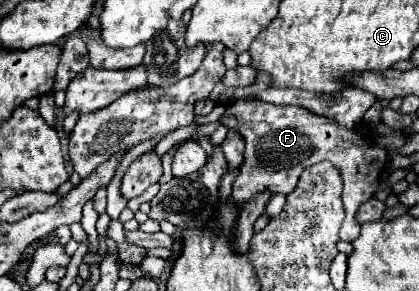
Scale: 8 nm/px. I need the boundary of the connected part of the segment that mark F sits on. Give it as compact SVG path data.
M240 99L230 103L220 121L228 129L240 131L246 139L244 179L236 179L232 185L232 199L236 201L236 205L242 207L248 199L264 189L288 195L296 187L298 177L306 167L310 167L312 163L330 161L340 169L344 179L342 201L346 209L346 219L340 229L340 239L354 241L360 235L356 211L364 201L376 195L380 175L388 163L388 151L374 145L370 137L366 137L364 127L346 129L340 127L334 119L316 115L308 109L296 105L272 105L258 99Z

